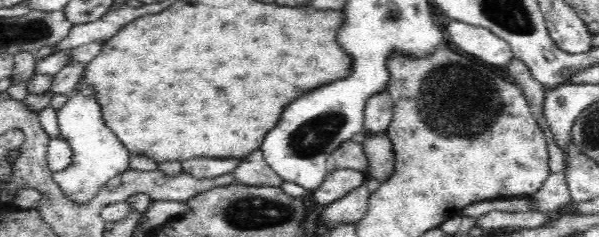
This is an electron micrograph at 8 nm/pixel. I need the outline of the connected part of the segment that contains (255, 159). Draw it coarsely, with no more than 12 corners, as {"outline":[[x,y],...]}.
{"outline":[[262,150],[241,157],[235,182],[281,187]]}

